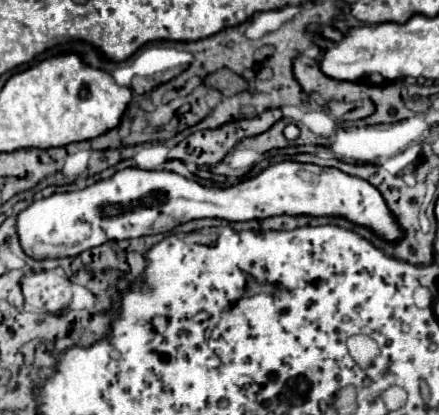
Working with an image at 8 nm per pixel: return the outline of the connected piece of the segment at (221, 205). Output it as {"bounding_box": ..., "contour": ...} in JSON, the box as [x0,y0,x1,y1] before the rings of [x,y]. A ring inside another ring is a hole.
{"bounding_box":[18,161,402,259],"contour":[[[294,161],[274,163],[260,175],[226,189],[200,187],[196,181],[188,181],[172,171],[122,169],[114,177],[98,181],[86,189],[54,193],[42,201],[34,201],[18,215],[18,235],[22,249],[30,257],[56,259],[76,257],[82,251],[108,241],[168,233],[176,225],[192,219],[218,217],[226,221],[250,221],[274,215],[344,217],[356,225],[368,227],[388,243],[402,239],[394,215],[390,215],[382,193],[374,185],[338,169]]]}

